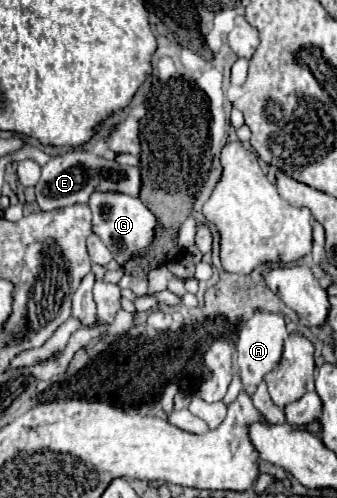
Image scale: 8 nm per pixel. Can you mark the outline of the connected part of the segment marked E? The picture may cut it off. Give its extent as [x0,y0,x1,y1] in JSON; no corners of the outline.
[36,150,140,212]

